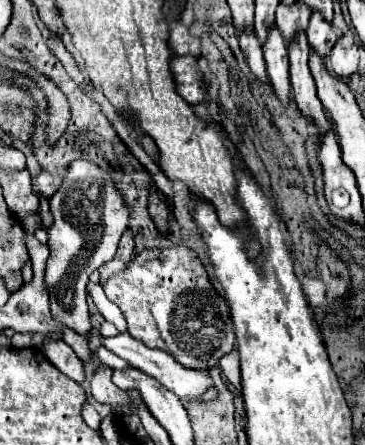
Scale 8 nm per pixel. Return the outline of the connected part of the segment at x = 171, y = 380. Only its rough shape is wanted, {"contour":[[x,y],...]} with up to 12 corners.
{"contour":[[130,333],[100,337],[132,367],[158,377],[180,399],[200,397],[206,373],[178,365]]}

